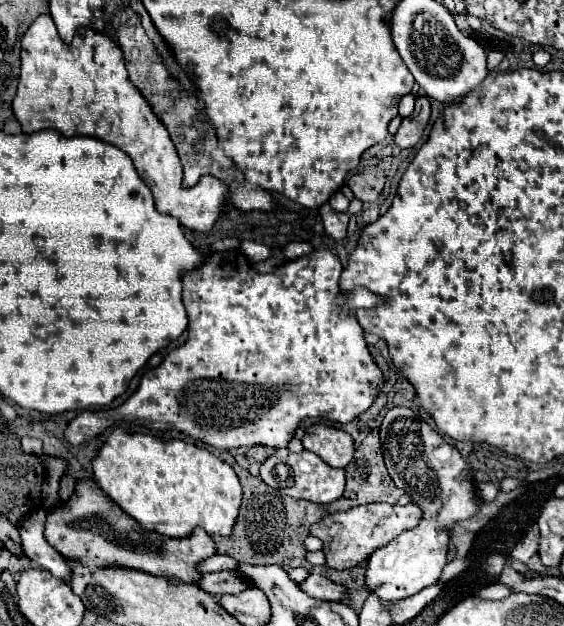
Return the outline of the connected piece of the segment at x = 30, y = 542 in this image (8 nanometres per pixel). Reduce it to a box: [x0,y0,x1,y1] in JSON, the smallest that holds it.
[19,508,71,582]

